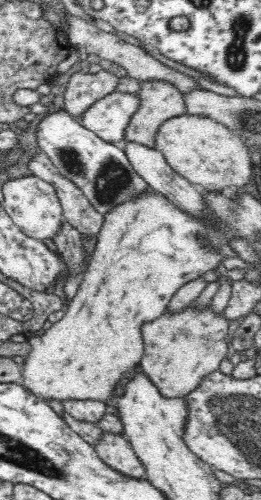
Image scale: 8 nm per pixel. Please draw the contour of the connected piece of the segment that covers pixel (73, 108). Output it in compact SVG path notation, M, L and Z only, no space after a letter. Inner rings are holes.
M103 69L96 74L91 74L87 70L78 71L70 76L66 86L64 108L79 120L88 106L114 92L118 82L118 76Z

